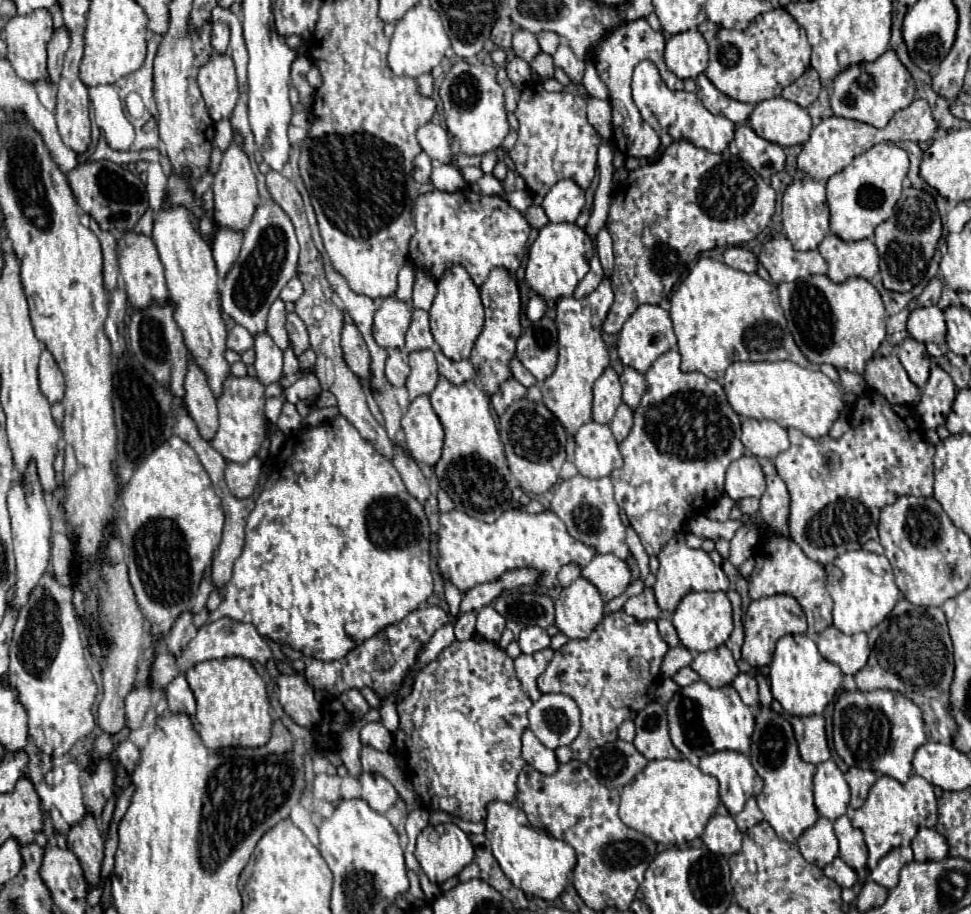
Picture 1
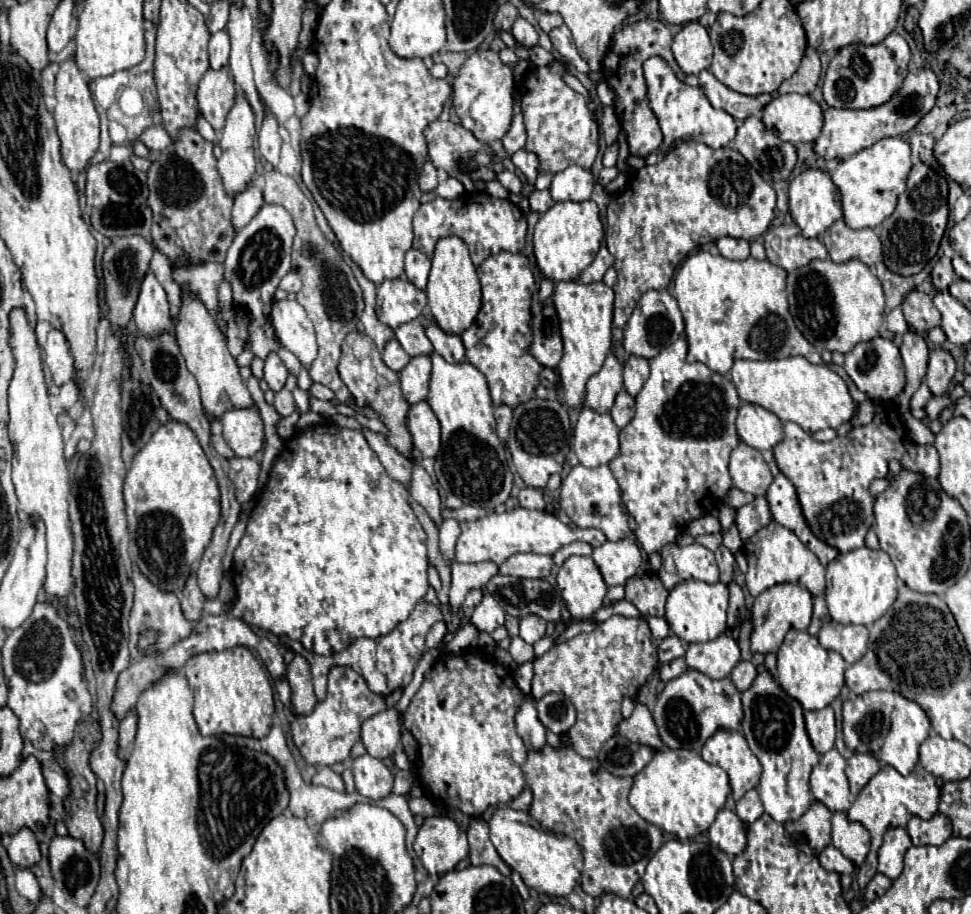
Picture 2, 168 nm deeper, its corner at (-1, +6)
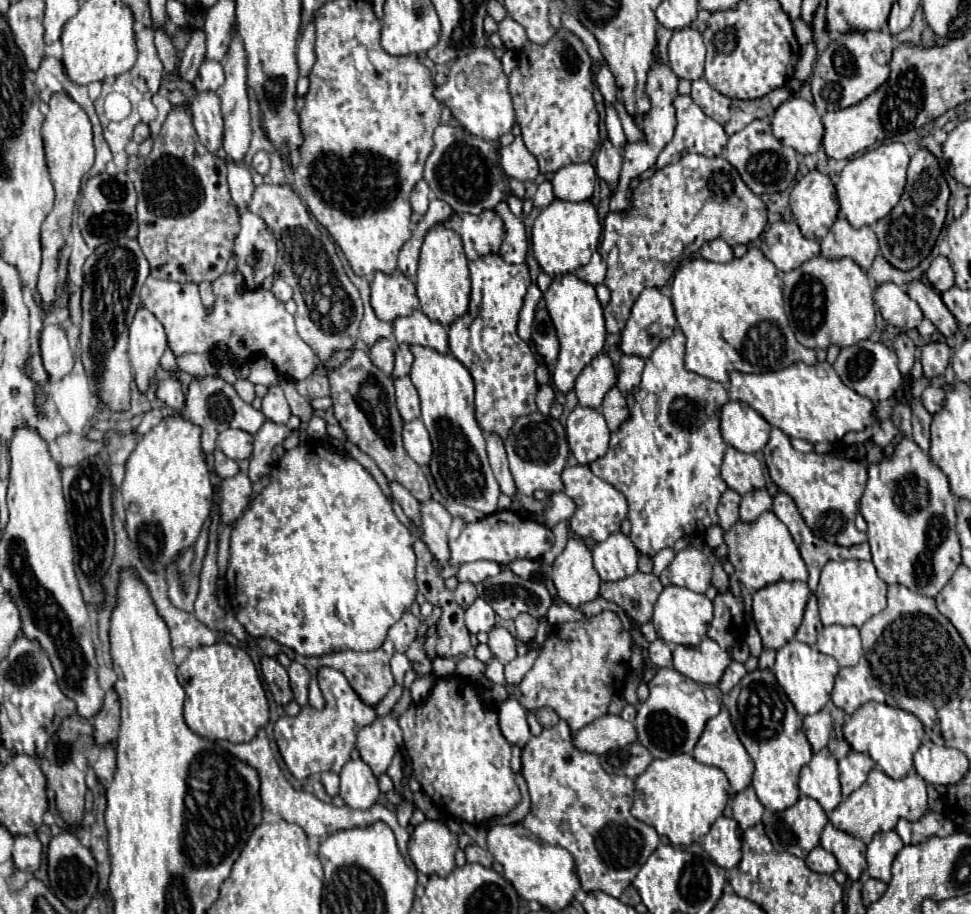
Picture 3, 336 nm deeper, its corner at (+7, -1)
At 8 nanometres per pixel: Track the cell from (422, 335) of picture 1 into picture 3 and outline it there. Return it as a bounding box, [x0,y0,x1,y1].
[393,344,413,378]

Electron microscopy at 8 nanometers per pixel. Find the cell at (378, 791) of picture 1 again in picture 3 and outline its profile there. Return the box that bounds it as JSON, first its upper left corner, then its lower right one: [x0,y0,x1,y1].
[339,760,379,810]

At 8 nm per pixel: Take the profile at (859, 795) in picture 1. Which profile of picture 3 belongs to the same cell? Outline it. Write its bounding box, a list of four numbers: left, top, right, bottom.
[839,750,875,798]

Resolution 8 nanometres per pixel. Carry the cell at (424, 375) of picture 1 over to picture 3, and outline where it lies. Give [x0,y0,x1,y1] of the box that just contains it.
[395,376,421,422]

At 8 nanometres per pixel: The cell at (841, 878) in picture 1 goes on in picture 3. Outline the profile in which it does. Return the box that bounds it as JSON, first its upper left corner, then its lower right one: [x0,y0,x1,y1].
[805,846,839,874]

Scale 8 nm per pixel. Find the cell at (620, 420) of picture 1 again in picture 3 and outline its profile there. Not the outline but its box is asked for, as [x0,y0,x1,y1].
[601,386,629,432]

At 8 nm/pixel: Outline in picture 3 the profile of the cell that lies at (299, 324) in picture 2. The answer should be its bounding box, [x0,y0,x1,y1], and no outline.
[141,270,349,380]

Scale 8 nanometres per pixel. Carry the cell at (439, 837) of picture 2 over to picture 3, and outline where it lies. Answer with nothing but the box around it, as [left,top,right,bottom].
[409,820,457,876]

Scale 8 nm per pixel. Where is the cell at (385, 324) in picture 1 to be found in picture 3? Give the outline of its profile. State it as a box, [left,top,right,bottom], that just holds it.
[371,272,419,322]

